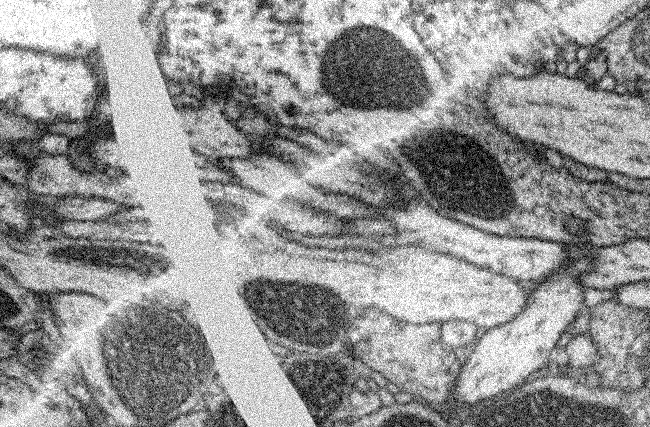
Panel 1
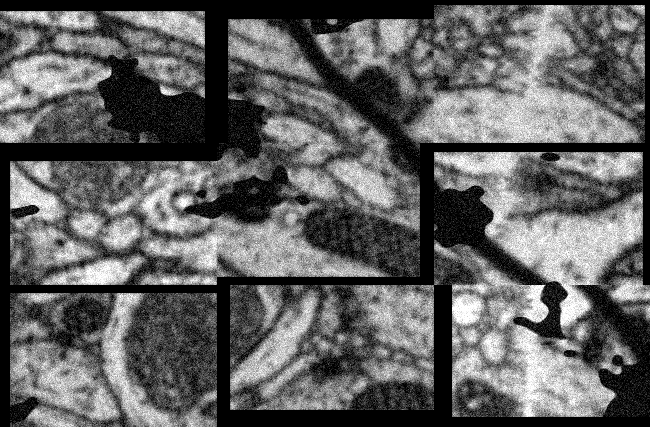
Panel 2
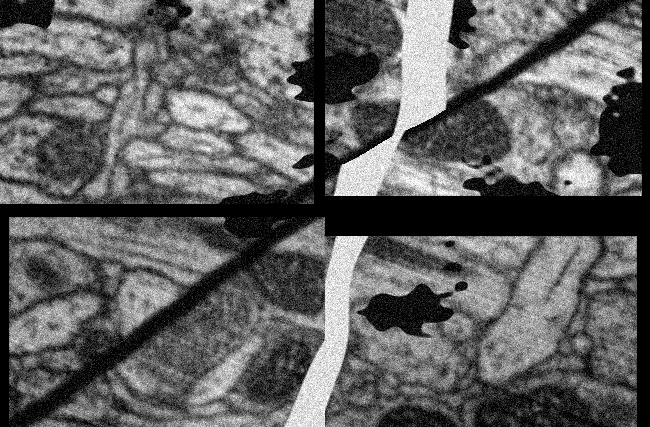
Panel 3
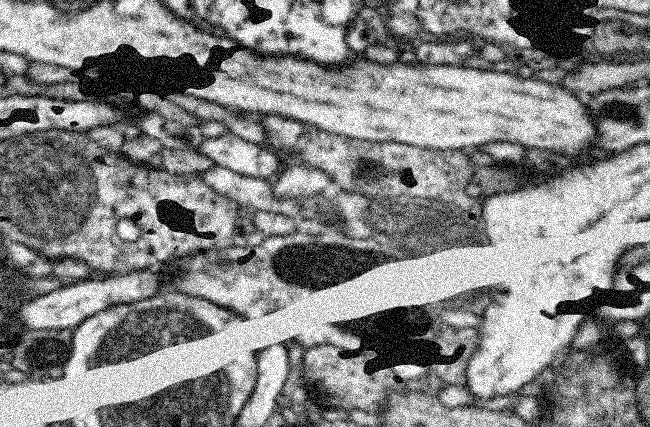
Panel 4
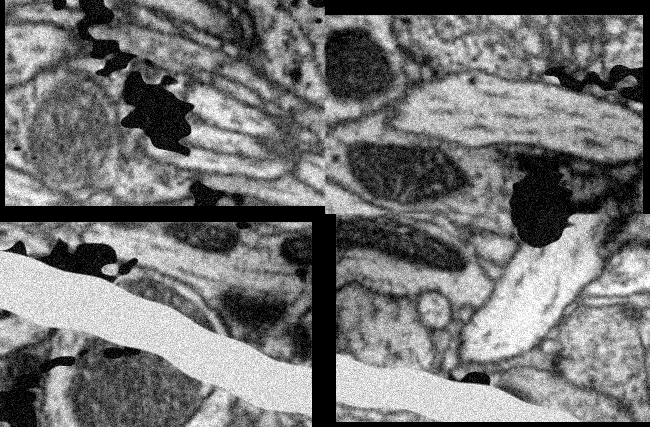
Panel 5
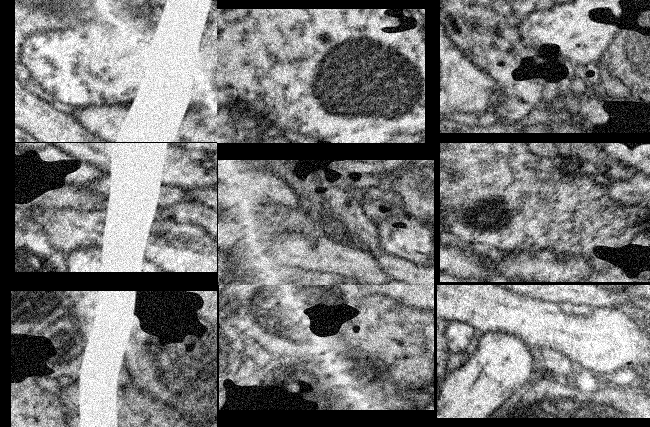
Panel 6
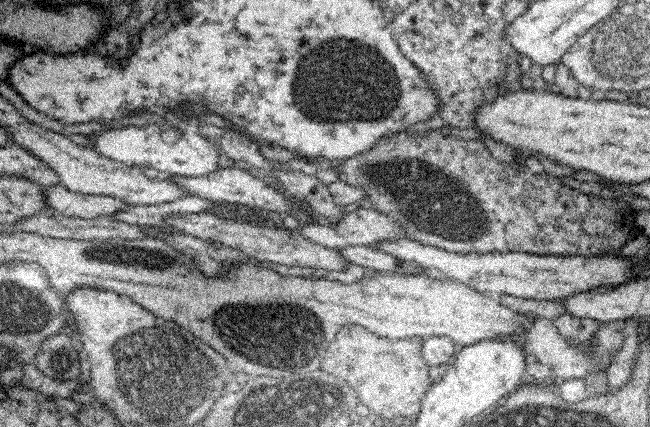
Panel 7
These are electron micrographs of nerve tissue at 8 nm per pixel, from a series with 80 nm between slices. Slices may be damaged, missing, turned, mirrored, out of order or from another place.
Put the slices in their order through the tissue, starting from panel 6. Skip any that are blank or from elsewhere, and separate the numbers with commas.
6, 7, 1, 3, 5, 2, 4

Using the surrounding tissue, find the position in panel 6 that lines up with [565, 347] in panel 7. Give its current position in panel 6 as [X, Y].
[573, 336]

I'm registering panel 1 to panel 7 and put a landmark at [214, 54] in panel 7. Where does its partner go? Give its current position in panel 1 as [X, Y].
[243, 37]

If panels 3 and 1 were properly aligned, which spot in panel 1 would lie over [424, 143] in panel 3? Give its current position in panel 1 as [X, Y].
[435, 189]

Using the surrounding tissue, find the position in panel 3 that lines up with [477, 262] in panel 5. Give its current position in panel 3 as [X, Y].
[487, 270]

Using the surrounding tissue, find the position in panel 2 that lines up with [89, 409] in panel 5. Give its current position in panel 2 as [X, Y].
[146, 358]

